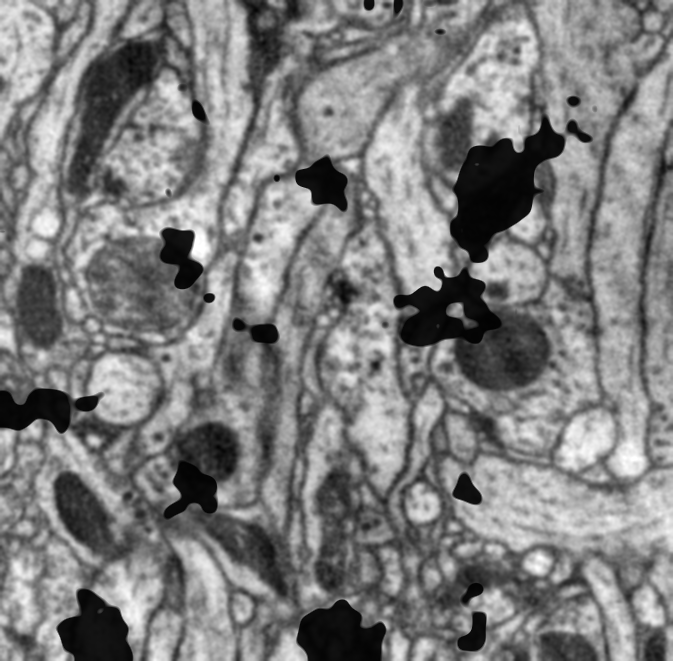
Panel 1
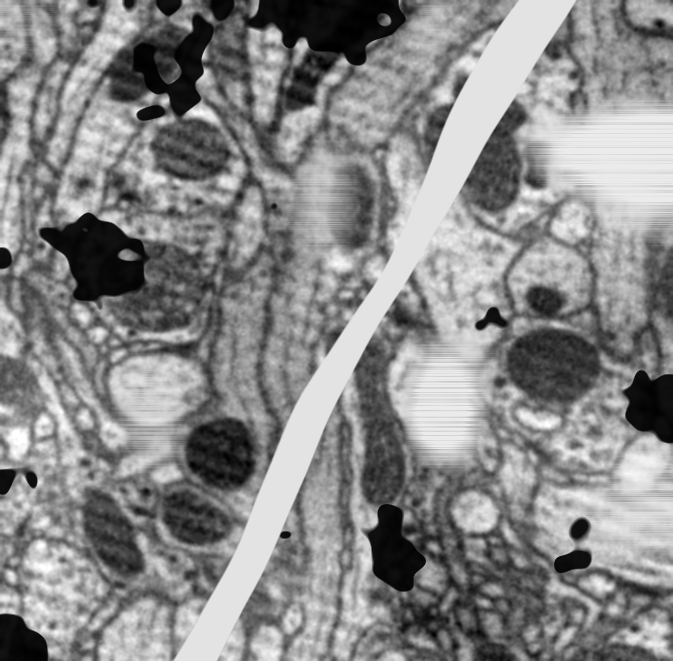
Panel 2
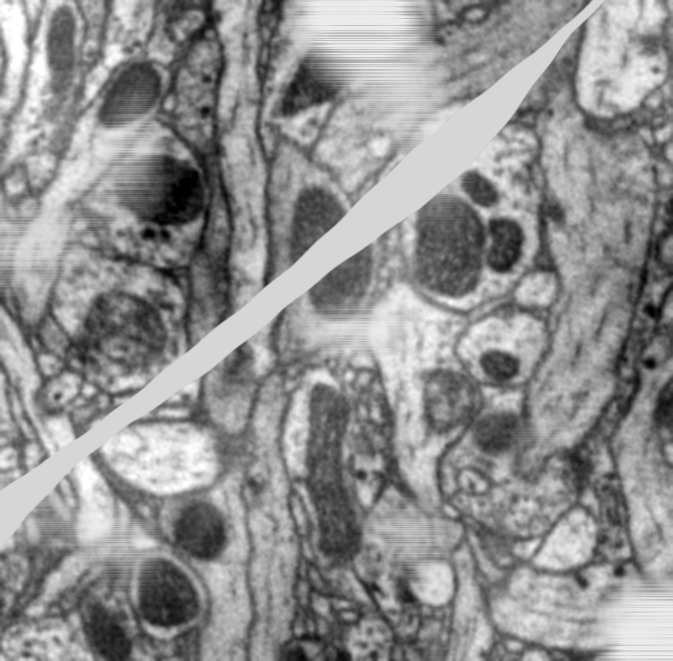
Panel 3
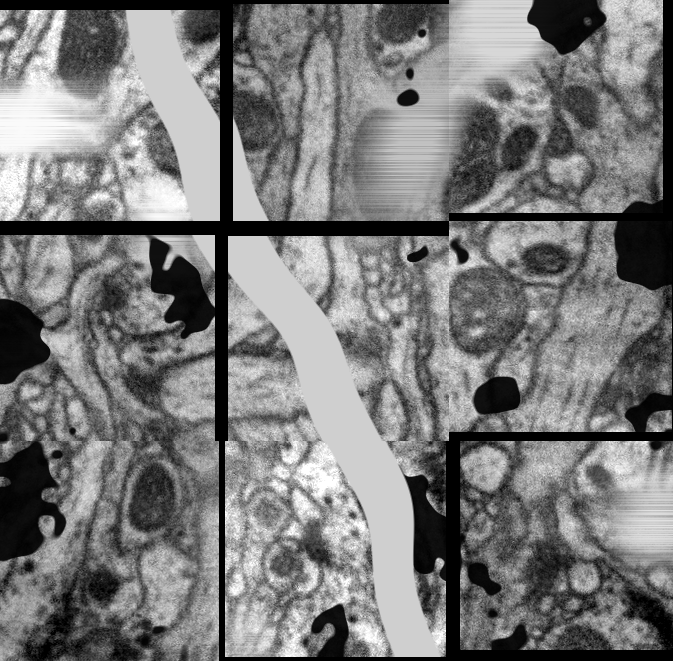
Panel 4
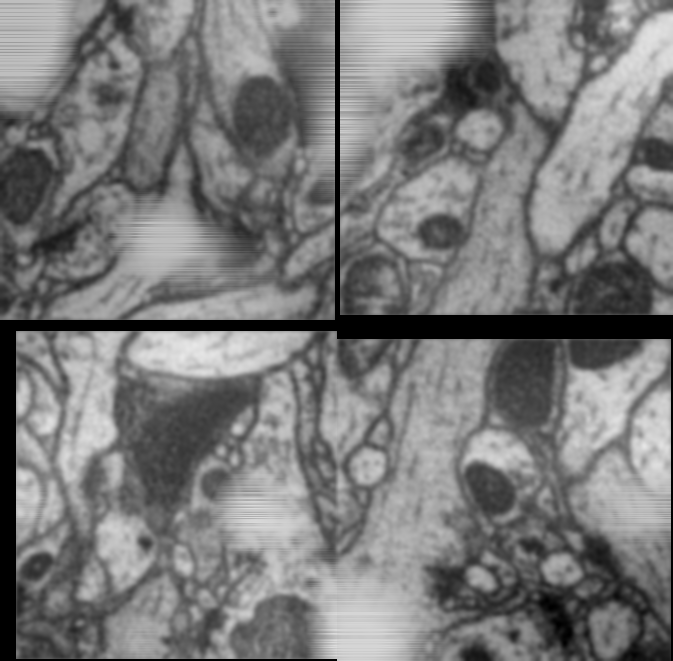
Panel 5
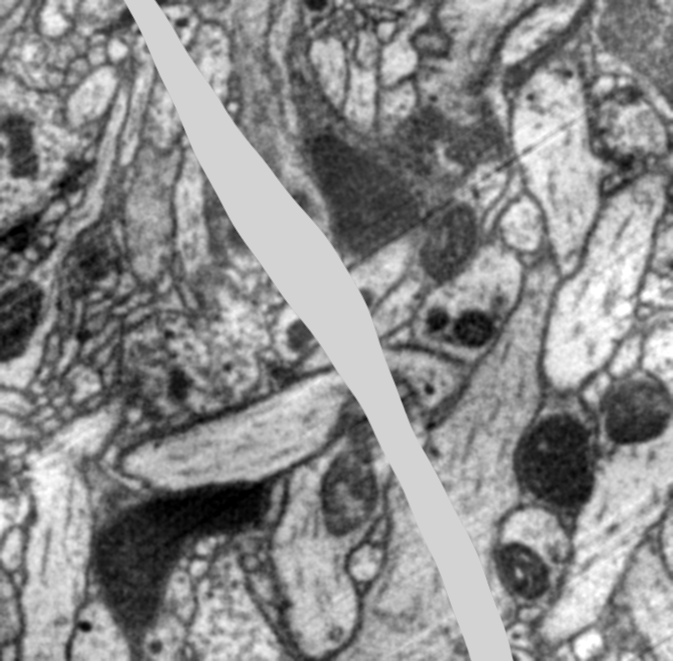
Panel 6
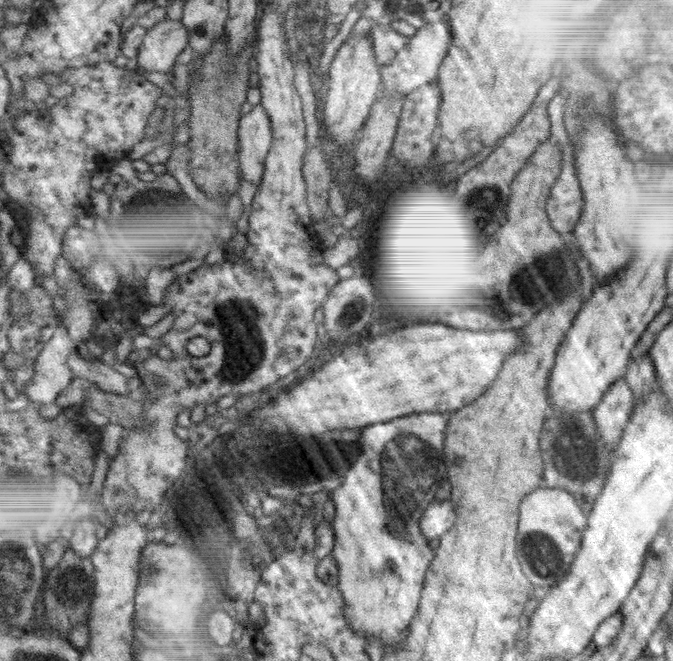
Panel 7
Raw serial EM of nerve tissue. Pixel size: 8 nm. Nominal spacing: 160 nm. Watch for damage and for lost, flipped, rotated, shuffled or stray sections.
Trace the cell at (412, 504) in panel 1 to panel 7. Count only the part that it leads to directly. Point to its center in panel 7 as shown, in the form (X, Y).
(440, 516)

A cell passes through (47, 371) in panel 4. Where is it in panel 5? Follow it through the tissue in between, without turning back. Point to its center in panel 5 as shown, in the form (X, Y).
(27, 338)

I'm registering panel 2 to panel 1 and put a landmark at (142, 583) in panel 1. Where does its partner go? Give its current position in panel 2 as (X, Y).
(162, 586)

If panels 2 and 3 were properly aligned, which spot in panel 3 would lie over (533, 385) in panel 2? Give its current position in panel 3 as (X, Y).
(480, 452)

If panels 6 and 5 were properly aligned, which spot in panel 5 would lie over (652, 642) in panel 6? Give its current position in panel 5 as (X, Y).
(616, 563)

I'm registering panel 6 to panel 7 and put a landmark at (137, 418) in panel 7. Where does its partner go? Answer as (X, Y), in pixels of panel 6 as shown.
(70, 457)

